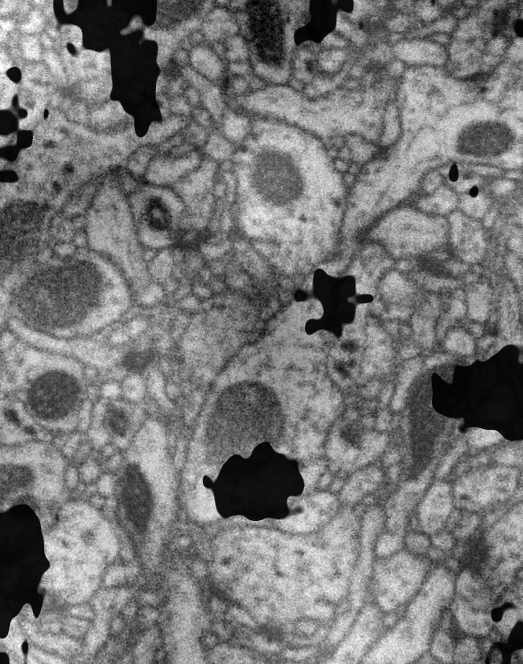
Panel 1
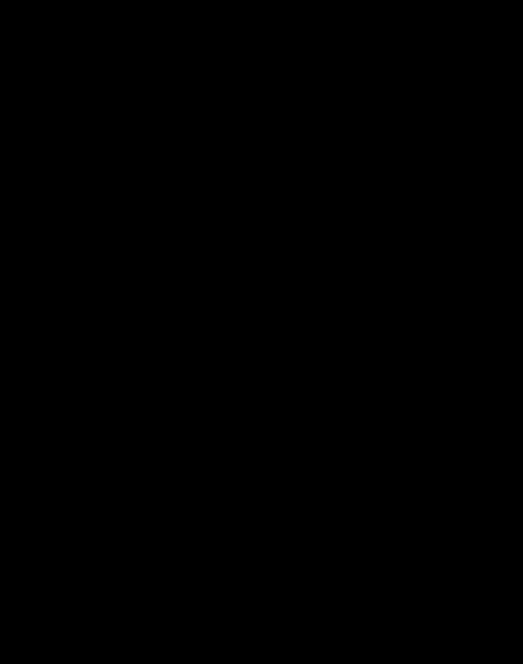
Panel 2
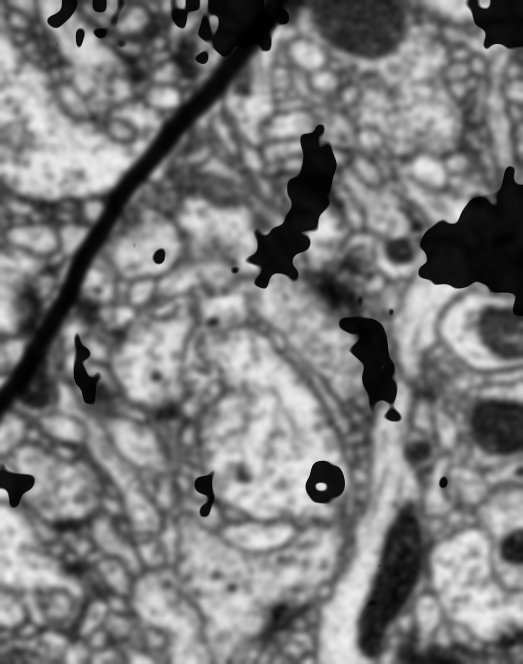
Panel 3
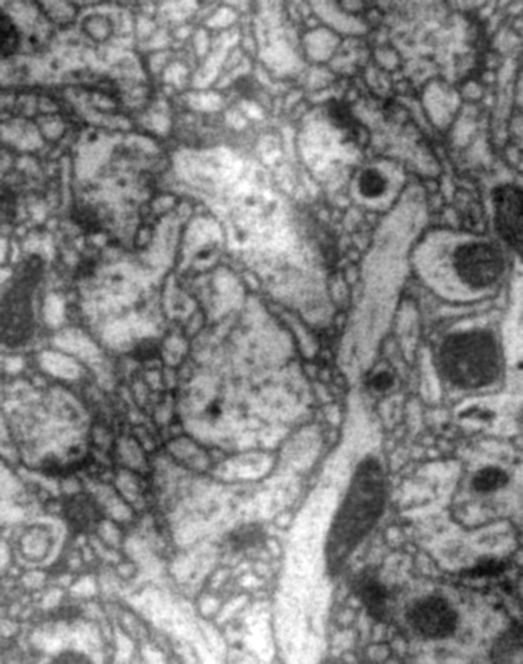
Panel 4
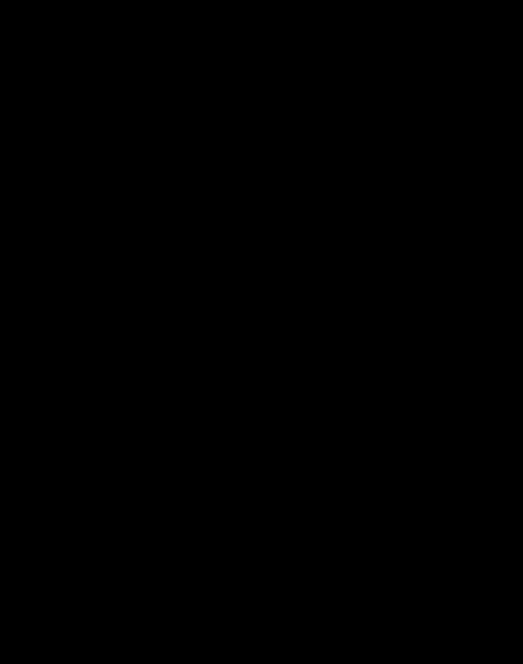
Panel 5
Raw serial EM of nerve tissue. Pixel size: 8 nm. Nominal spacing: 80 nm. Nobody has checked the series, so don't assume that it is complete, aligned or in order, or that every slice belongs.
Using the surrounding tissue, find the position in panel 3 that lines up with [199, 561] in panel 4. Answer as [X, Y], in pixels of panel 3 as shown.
[232, 631]

